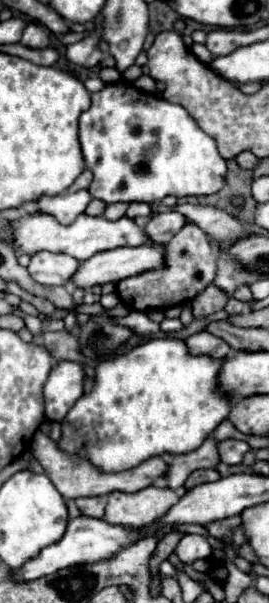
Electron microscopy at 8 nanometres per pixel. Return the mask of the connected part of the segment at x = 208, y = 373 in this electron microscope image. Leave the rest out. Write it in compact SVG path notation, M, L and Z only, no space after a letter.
M151 339L125 355L103 361L97 367L93 391L83 395L61 421L63 437L59 447L69 453L85 455L93 465L111 473L131 469L161 453L189 453L213 433L231 409L231 399L215 391L219 369L221 361L205 355L189 355L185 341L179 339Z

